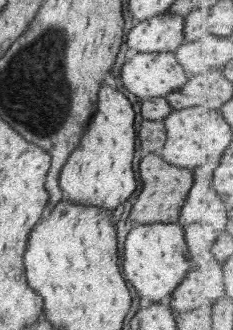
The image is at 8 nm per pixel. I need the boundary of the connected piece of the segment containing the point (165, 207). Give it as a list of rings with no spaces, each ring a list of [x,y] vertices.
[[[157,155],[142,157],[139,163],[139,177],[143,181],[137,201],[131,208],[129,219],[137,225],[145,223],[177,223],[181,208],[185,205],[186,197],[194,184],[194,177],[188,169],[173,167],[165,163]]]

